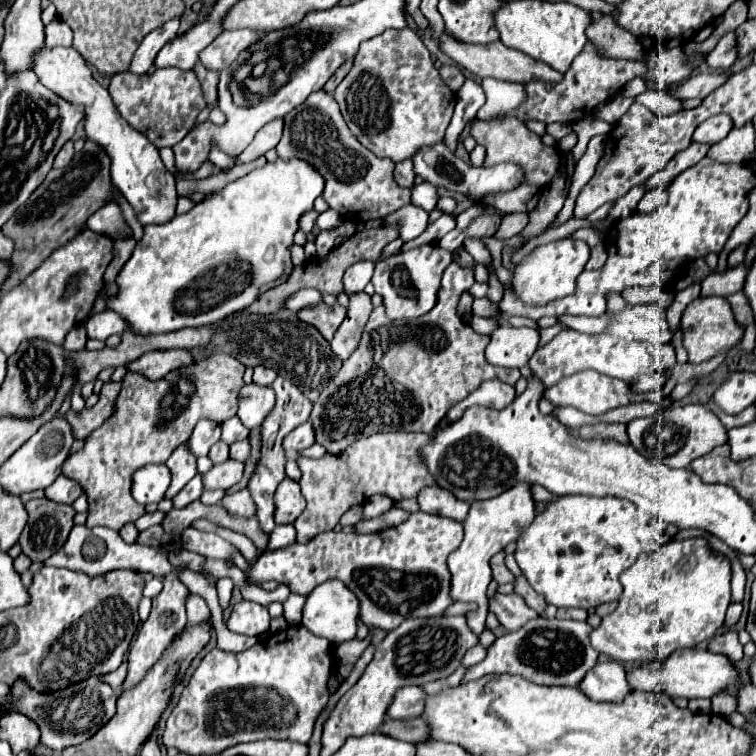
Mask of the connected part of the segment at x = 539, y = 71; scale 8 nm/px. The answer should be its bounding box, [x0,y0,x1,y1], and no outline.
[437,32,561,82]

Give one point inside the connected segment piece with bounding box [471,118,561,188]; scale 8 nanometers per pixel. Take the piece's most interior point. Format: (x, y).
(509, 140)

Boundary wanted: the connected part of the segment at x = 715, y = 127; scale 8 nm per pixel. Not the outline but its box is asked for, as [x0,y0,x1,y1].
[693,116,733,144]

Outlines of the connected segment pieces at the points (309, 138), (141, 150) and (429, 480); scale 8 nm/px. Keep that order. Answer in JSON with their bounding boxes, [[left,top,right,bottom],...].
[[275,92,411,224],[31,48,175,224],[295,432,433,544]]

